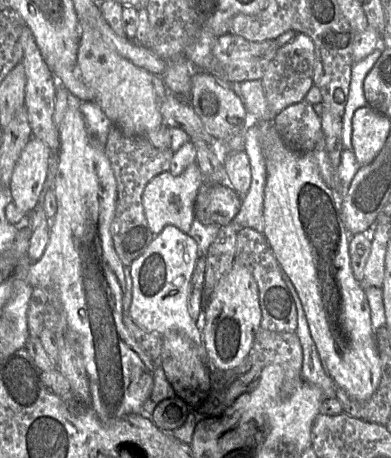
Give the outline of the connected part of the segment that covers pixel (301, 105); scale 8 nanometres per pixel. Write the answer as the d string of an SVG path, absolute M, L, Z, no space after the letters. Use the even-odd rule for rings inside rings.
M305 100L292 104L274 115L273 124L285 144L295 152L313 152L322 143L320 115L313 105Z

